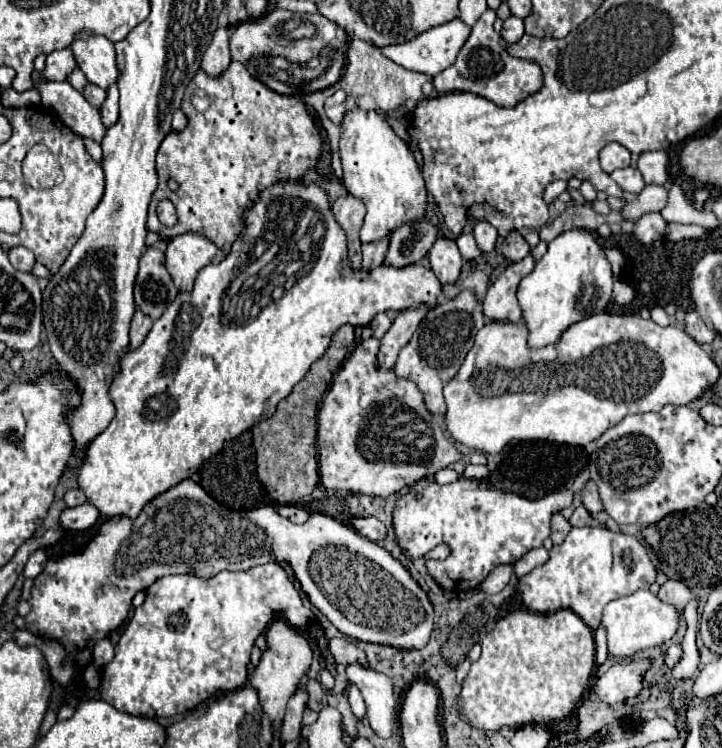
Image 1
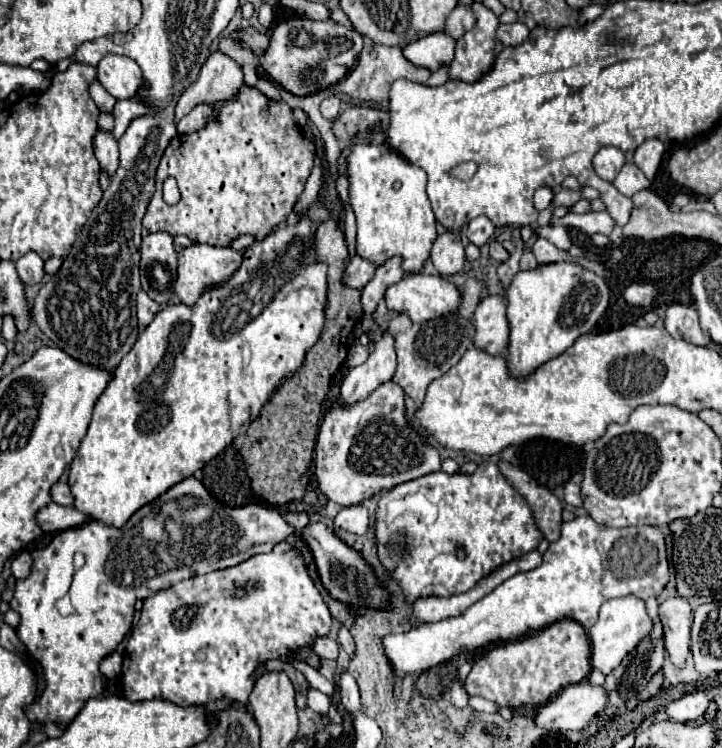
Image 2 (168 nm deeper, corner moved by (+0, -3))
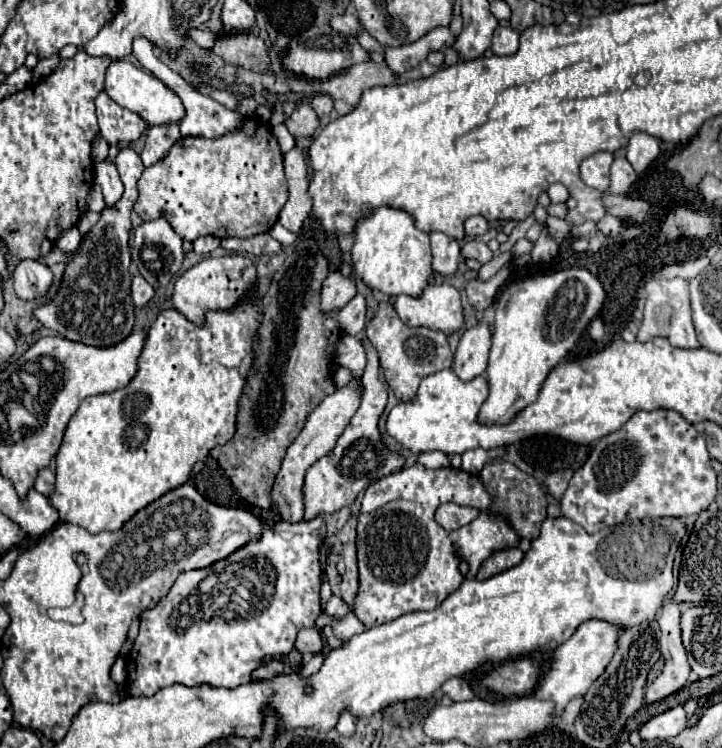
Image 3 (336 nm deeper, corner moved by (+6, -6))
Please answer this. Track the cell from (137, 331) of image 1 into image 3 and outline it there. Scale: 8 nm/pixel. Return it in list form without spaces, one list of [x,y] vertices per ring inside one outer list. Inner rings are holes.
[[[134,277],[132,281],[132,301],[134,301],[134,307],[136,311],[142,311],[146,309],[146,305],[152,301],[154,297],[154,289],[144,281],[144,277]]]

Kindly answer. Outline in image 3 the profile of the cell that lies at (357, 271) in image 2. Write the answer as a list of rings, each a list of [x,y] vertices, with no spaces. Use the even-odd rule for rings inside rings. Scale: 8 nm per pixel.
[[[340,271],[330,273],[322,285],[322,309],[342,309],[356,295],[354,277],[344,277]]]

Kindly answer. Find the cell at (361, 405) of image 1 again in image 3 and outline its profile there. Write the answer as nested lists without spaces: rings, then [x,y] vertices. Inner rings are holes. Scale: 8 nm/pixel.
[[[370,359],[368,367],[362,375],[364,395],[362,405],[356,415],[350,419],[344,433],[338,437],[334,449],[320,457],[308,471],[304,483],[304,503],[306,503],[306,519],[314,519],[318,513],[334,513],[346,505],[352,505],[360,491],[368,489],[374,481],[388,477],[406,467],[406,459],[398,453],[390,453],[382,443],[382,435],[378,429],[378,421],[388,403],[388,389],[378,373],[378,361]]]

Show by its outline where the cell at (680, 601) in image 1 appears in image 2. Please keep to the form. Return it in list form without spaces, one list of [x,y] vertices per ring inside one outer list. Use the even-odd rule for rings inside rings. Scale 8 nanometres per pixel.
[[[674,596],[660,604],[660,620],[664,626],[666,652],[676,668],[686,666],[686,656],[690,652],[690,626],[692,610],[686,598]]]

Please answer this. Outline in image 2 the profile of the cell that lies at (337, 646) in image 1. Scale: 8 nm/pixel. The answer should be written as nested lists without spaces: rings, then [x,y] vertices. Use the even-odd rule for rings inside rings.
[[[324,636],[324,638],[318,638],[314,644],[312,644],[312,650],[320,656],[320,658],[328,658],[328,660],[336,660],[338,656],[338,642]]]

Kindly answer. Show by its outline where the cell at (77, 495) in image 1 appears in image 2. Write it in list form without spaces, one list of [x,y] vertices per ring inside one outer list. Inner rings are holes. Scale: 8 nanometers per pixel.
[[[56,482],[52,488],[50,488],[50,496],[56,504],[62,504],[62,506],[70,506],[72,504],[72,494],[70,494],[70,488],[66,482]]]

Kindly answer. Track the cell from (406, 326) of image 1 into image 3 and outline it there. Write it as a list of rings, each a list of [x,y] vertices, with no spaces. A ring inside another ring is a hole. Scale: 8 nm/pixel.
[[[352,379],[348,385],[336,389],[332,395],[328,395],[310,415],[308,421],[302,429],[302,433],[296,437],[296,441],[288,447],[288,453],[282,461],[282,469],[276,475],[276,481],[271,491],[271,499],[275,509],[282,515],[284,521],[288,523],[300,523],[304,519],[304,475],[306,469],[320,457],[324,457],[328,451],[332,451],[336,439],[340,437],[340,433],[346,429],[346,425],[350,423],[350,419],[354,417],[354,413],[360,407],[360,399],[362,399],[362,383],[360,379]]]

